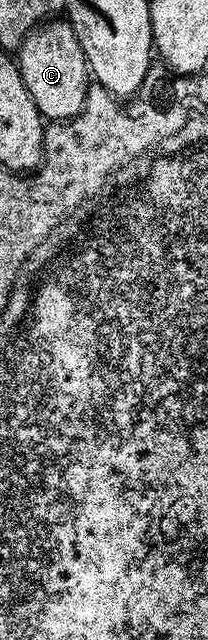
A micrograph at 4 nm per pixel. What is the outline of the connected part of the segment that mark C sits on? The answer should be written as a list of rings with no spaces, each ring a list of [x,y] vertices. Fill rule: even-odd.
[[[51,18],[33,28],[24,38],[16,53],[16,63],[36,102],[38,113],[50,122],[71,120],[86,106],[86,91],[92,87],[92,77],[86,66],[86,55],[74,33],[74,27],[65,18]]]

